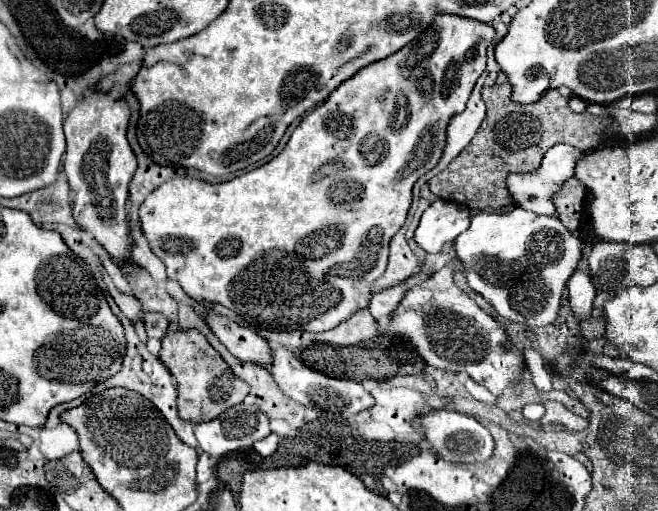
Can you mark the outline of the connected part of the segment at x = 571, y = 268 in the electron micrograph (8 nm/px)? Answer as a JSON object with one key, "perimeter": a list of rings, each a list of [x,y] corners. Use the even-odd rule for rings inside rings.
{"perimeter":[[[513,209],[511,213],[503,215],[475,215],[469,229],[455,239],[455,251],[467,271],[469,287],[483,295],[497,309],[497,313],[501,313],[501,317],[511,323],[525,325],[527,329],[549,327],[557,321],[563,289],[581,261],[581,241],[571,235],[557,217],[535,215],[523,209]]]}

